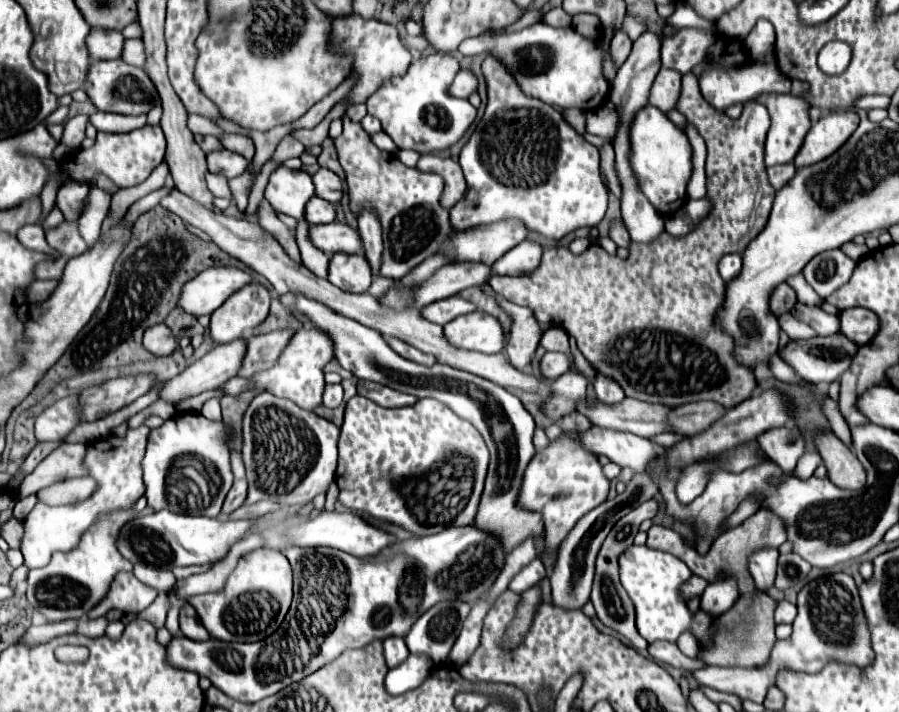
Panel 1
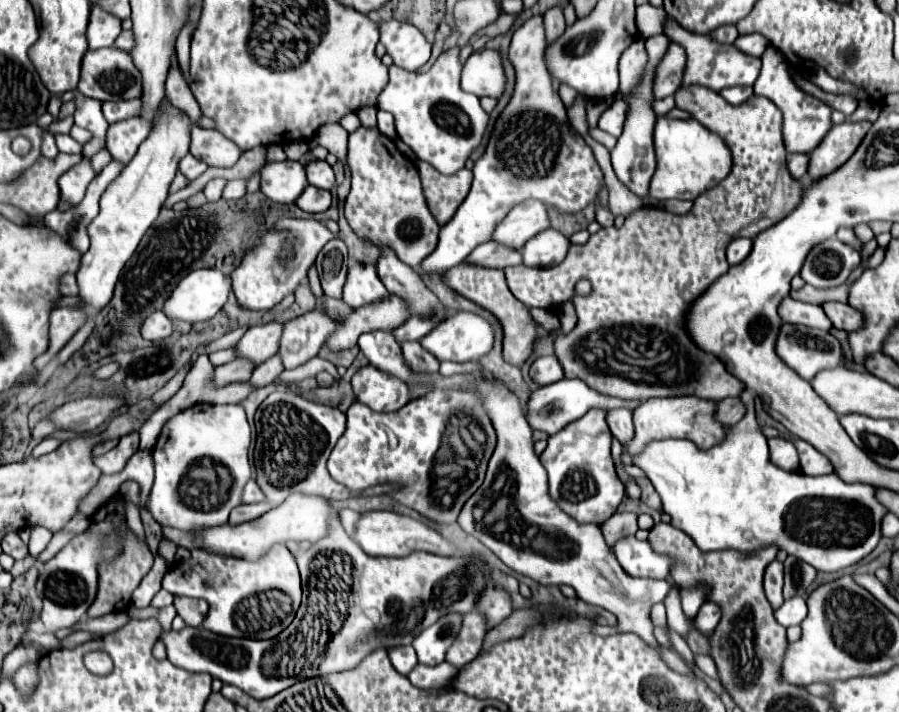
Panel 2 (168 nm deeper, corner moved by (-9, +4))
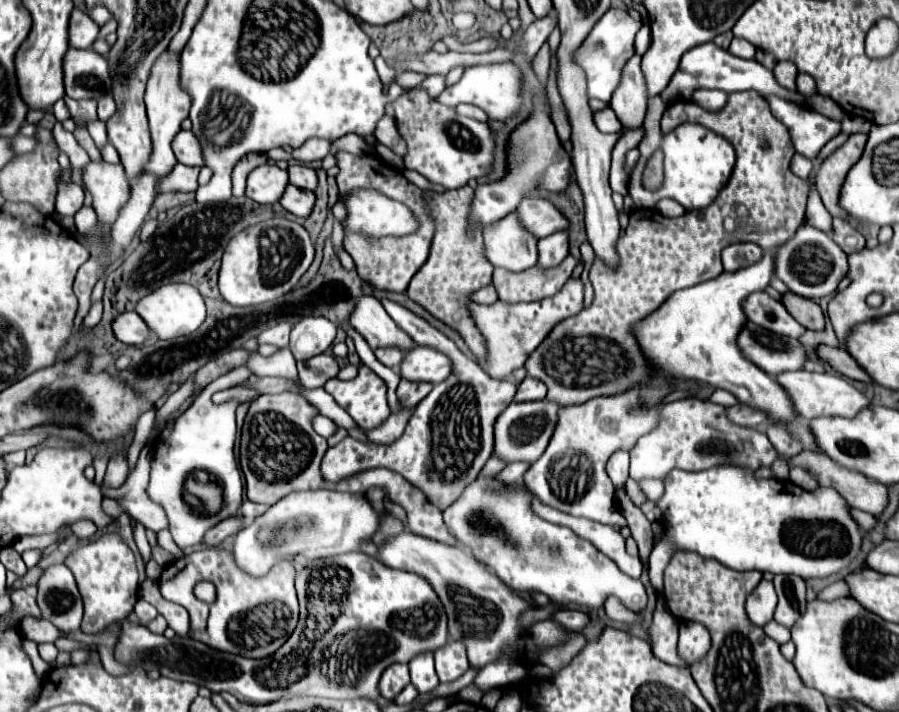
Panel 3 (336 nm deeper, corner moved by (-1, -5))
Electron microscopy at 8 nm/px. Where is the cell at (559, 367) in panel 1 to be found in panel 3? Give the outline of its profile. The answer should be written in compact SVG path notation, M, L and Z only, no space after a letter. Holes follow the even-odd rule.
M525 378L519 388L517 388L517 394L515 398L519 402L529 402L529 400L541 400L547 396L547 386L541 382L541 380L535 380L535 378Z

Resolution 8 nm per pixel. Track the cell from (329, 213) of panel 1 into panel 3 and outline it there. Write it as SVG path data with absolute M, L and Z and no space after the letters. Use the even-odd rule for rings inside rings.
M287 186L283 198L281 198L281 206L301 218L307 218L313 210L313 202L315 202L315 194L309 190L301 190L297 186Z

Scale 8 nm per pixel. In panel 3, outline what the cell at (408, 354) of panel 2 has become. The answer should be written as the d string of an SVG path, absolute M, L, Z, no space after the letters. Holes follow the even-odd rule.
M401 378L399 388L397 388L397 398L401 404L413 408L417 406L429 392L433 390L433 384L425 384L425 382L409 382L405 378Z

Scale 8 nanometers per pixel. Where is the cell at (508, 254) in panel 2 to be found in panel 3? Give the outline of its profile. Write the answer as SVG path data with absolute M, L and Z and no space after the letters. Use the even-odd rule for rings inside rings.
M509 214L485 230L483 254L497 268L521 272L537 262L537 238L519 226L515 214Z

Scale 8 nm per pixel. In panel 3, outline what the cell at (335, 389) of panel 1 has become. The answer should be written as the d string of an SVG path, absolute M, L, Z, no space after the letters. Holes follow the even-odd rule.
M319 354L317 358L298 361L297 370L299 380L305 388L321 388L327 380L339 374L340 367L331 354Z

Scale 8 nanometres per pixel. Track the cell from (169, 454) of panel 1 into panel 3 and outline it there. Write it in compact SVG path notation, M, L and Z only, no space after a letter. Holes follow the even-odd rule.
M231 370L225 376L211 382L201 392L201 396L175 420L171 434L163 442L157 442L153 448L147 496L165 510L167 520L169 520L169 532L181 550L187 546L199 546L205 532L211 526L219 524L221 520L225 520L229 516L237 516L237 512L239 512L241 496L243 496L243 482L241 482L241 472L239 472L237 460L235 460L235 438L237 438L235 408L237 408L237 402L225 402L225 404L217 406L211 402L211 396L217 390L225 390L225 388L245 382L249 376L251 376L251 372L247 372L247 370ZM193 470L205 470L219 480L219 484L223 488L223 504L221 504L219 512L207 514L201 510L201 506L193 508L183 500L183 492L185 492L183 484L185 484L185 478Z

